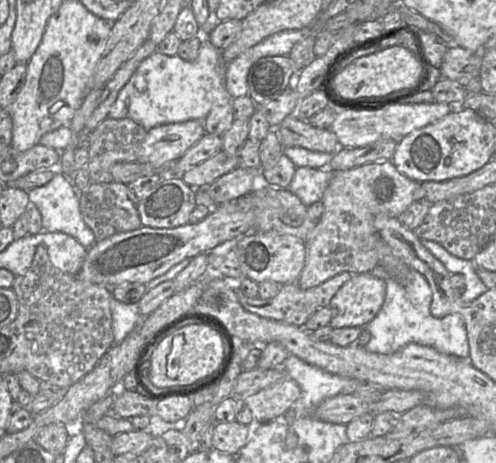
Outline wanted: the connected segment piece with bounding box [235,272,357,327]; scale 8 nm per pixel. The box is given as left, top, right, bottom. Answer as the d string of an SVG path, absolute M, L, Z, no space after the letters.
M342 272L322 284L309 289L301 289L298 283L285 284L282 285L278 294L271 299L261 299L259 297L249 298L244 295L238 287L235 287L235 293L241 306L248 312L254 313L263 318L284 322L298 327L304 327L307 320L318 309L330 305L332 297L355 274L357 273Z

